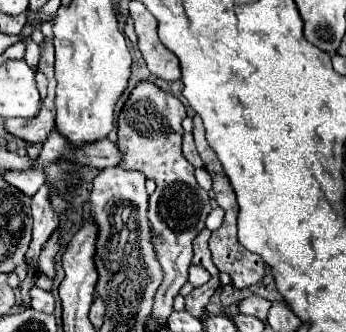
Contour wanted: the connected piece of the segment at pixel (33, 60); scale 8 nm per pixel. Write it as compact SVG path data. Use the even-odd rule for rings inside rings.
M26 39L22 41L26 45L25 62L35 70L35 66L39 62L39 56L41 56L41 50L39 50L39 46L33 46L33 42L26 42Z

